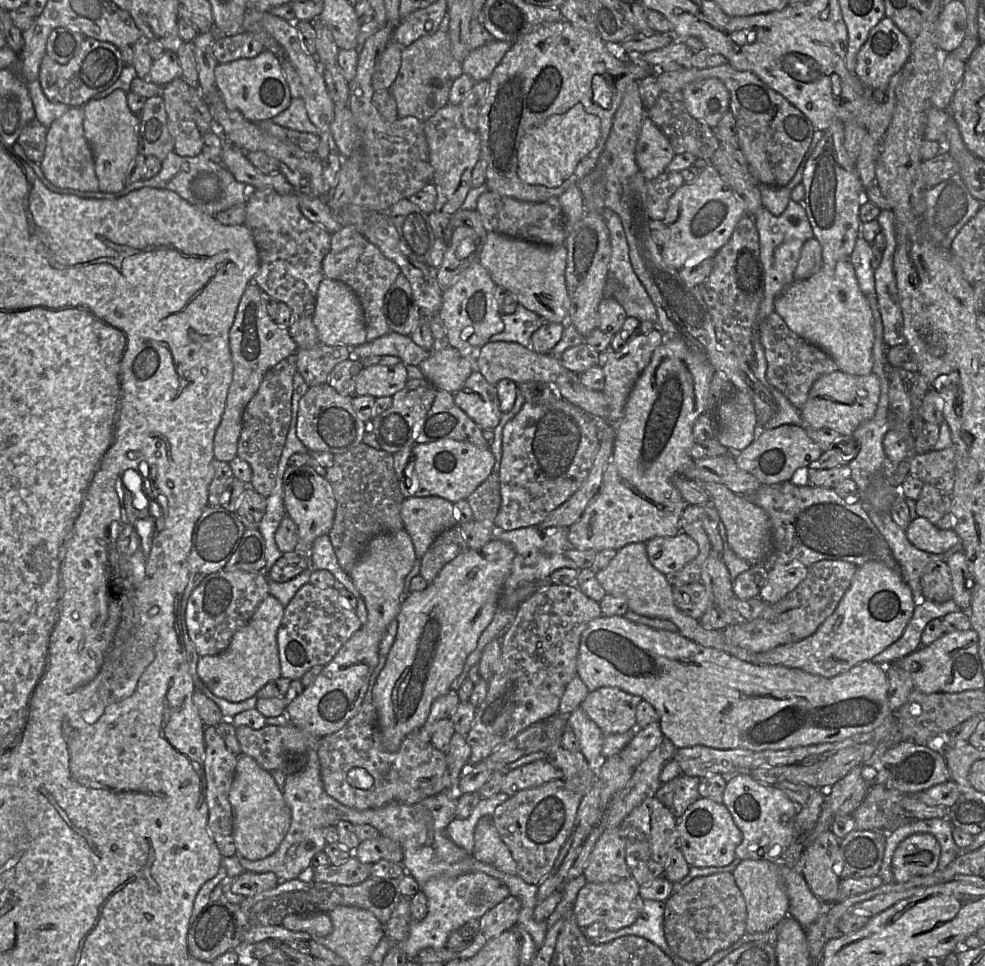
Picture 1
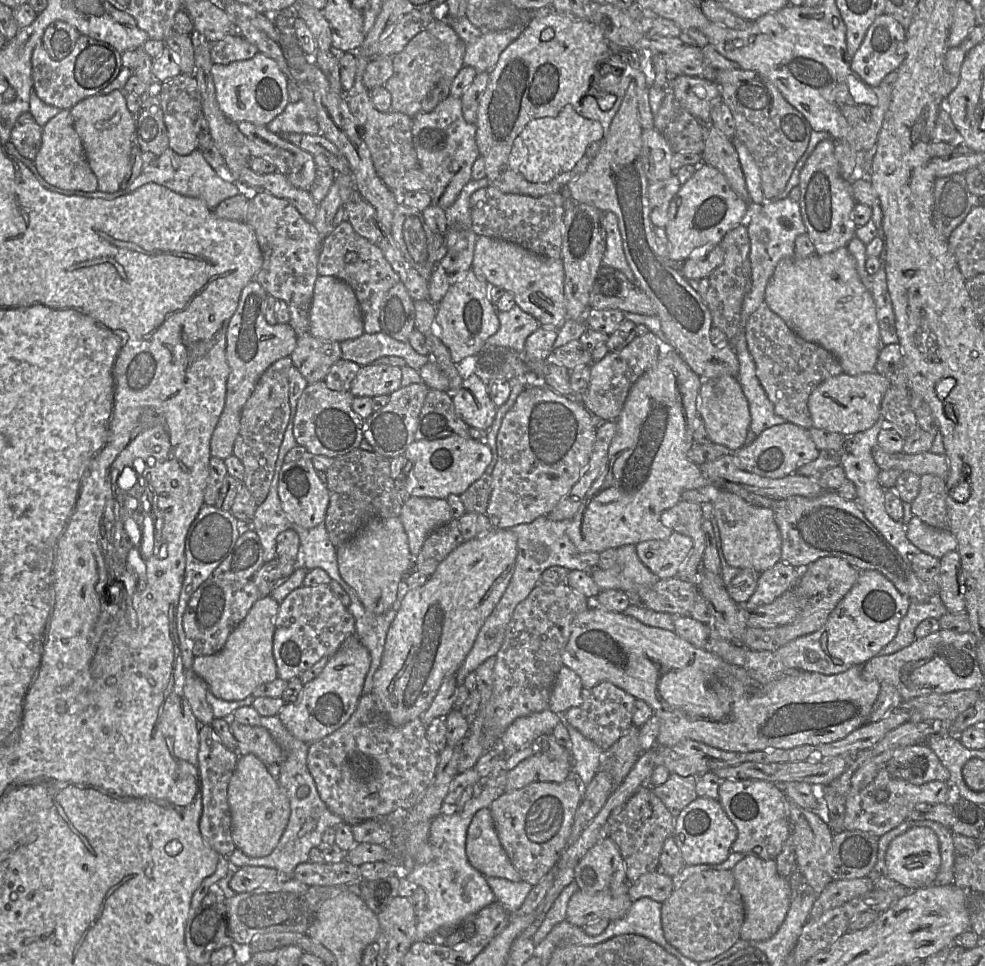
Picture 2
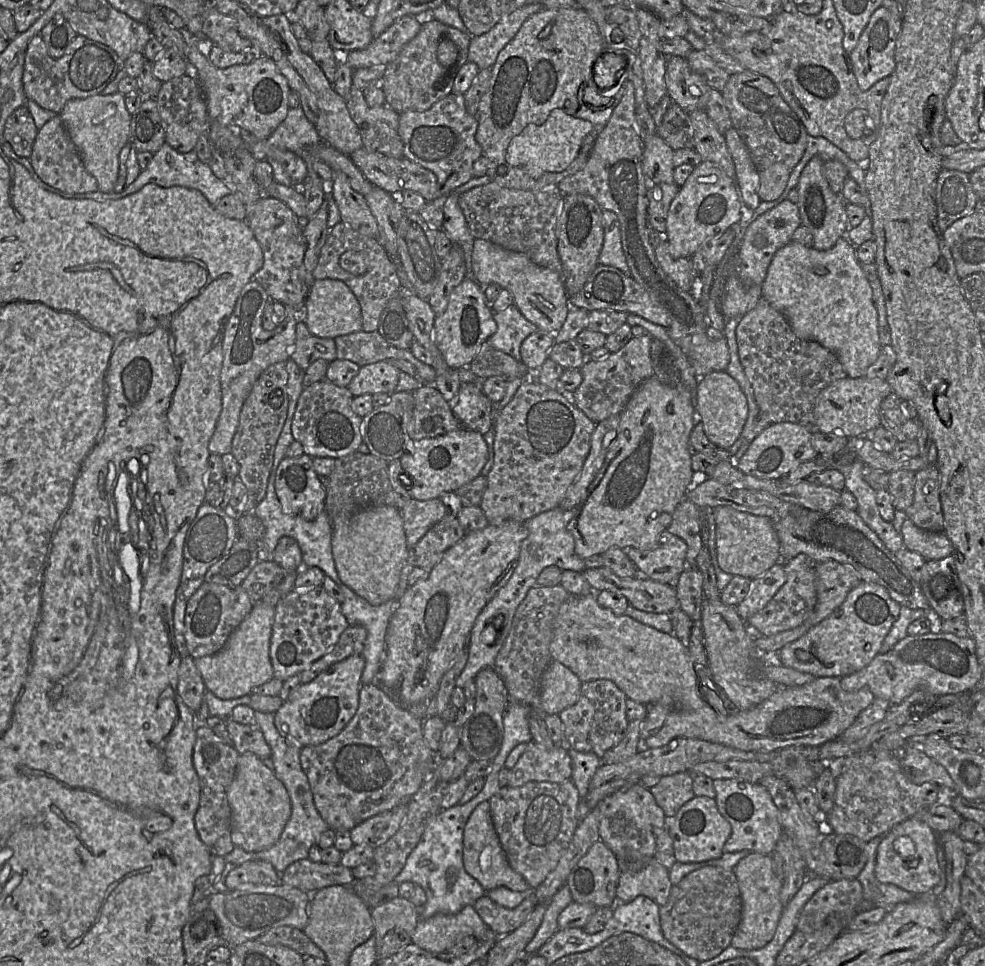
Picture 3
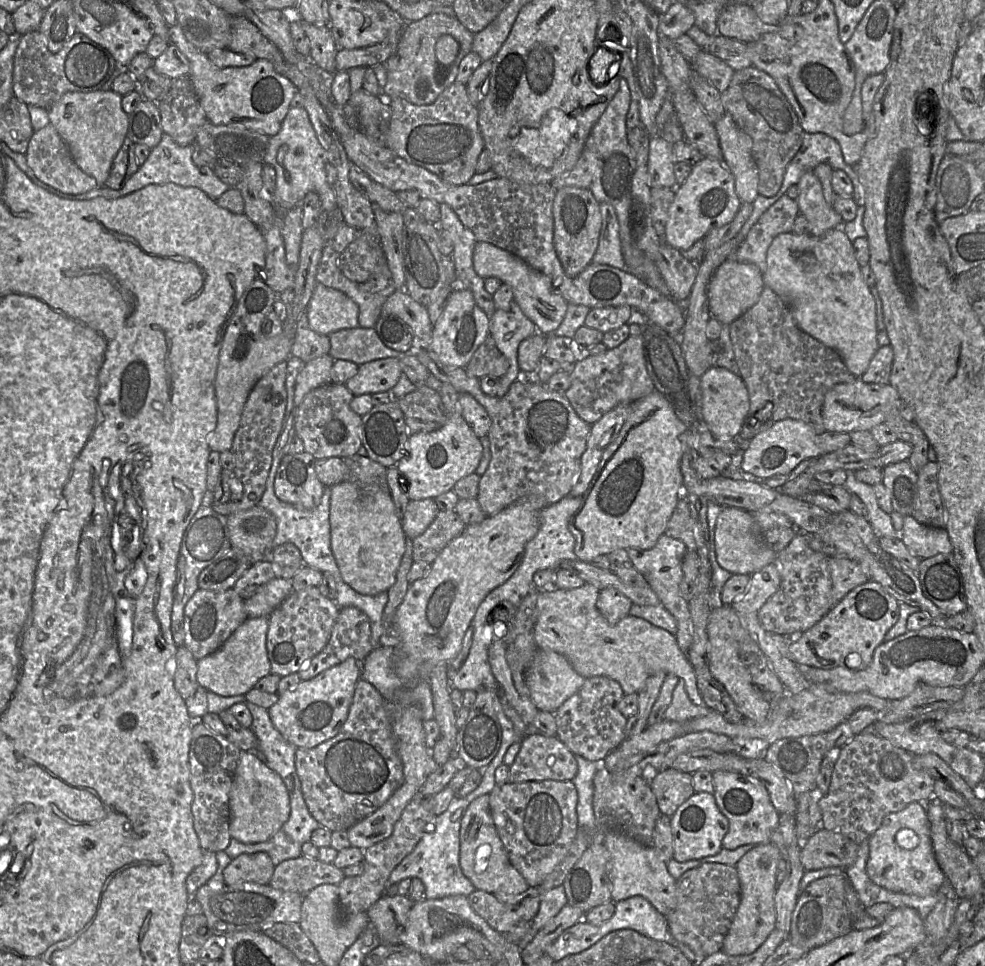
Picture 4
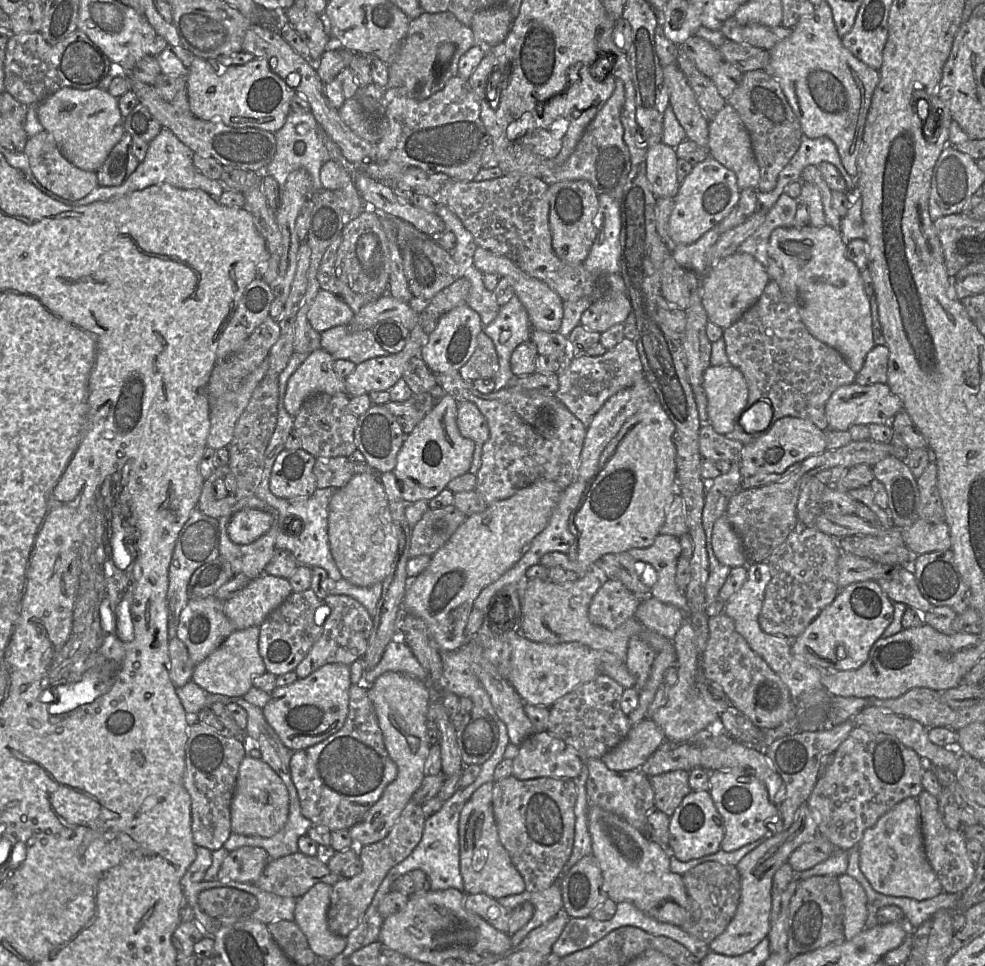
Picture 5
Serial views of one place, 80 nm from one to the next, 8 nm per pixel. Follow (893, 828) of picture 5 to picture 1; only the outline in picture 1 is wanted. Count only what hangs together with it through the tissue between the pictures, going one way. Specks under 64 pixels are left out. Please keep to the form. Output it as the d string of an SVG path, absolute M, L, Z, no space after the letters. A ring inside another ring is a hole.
M929 833L912 834L895 849L891 869L895 882L933 873L939 864L941 846Z

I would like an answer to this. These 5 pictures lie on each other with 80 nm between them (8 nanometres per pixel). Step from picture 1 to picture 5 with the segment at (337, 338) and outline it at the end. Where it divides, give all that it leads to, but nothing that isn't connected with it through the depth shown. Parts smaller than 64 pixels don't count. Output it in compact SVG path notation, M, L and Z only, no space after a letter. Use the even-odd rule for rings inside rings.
M320 289L307 317L311 327L322 333L335 326L347 326L354 315L353 310L342 299L329 291Z

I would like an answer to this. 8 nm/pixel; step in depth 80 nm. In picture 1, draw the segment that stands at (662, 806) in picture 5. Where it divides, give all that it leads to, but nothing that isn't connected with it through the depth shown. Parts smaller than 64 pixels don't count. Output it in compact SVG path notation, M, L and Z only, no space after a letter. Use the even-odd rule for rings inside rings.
M678 775L662 784L655 797L680 819L686 809L701 797L698 790L700 780L698 777Z

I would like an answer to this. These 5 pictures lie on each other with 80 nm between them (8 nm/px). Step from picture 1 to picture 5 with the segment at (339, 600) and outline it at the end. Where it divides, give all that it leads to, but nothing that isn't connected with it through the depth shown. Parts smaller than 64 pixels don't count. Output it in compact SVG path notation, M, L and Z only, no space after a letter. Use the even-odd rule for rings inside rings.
M312 589L294 592L259 626L259 654L266 671L280 676L295 671L313 644L322 634L323 625L330 614L329 606Z

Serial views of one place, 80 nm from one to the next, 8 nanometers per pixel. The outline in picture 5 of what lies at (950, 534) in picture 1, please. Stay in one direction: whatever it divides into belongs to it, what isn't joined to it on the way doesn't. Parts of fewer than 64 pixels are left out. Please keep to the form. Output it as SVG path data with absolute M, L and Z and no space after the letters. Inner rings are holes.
M918 519L908 529L901 530L905 545L913 555L951 549L949 527L945 521L932 524Z

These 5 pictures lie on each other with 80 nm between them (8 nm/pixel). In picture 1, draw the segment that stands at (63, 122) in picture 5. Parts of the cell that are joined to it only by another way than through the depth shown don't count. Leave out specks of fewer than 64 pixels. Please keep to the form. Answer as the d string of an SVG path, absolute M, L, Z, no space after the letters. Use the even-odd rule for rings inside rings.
M117 89L102 99L91 99L83 106L83 130L94 155L99 191L116 193L126 186L126 176L138 151L139 121L127 105L127 92Z

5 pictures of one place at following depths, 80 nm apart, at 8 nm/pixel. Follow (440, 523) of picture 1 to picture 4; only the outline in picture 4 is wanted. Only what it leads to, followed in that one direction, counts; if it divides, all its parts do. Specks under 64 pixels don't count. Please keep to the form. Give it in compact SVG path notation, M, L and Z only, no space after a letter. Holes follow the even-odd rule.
M433 498L410 500L402 516L405 535L413 540L423 534L439 512L440 509Z

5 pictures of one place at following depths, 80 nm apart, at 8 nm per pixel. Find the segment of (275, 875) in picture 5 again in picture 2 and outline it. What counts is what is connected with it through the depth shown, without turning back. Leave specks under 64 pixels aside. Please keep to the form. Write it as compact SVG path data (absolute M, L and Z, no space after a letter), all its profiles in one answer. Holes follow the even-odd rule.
M345 859L334 864L304 862L295 868L291 877L309 887L349 885L361 879L359 867Z

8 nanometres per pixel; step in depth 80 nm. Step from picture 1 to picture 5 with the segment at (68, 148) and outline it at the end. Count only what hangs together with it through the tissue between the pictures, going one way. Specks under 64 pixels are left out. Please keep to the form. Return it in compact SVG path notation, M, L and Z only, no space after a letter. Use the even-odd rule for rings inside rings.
M45 130L28 137L23 152L27 156L30 169L38 182L62 198L79 200L98 186L96 172L82 170L69 162L60 152L53 137Z

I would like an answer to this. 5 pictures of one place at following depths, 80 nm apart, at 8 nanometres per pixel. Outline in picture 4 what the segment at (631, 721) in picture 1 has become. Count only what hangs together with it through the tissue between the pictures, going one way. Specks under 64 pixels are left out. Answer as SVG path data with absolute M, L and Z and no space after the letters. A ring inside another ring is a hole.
M592 677L586 679L582 688L567 699L555 712L557 737L571 750L574 755L580 755L592 762L603 762L626 739L628 718L620 711L619 704L625 696L621 685L608 677Z

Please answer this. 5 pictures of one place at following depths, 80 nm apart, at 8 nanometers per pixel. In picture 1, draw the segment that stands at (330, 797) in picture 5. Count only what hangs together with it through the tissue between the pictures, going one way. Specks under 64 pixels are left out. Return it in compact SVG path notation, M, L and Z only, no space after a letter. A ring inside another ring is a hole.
M363 702L357 714L341 729L318 741L317 756L326 793L351 808L364 810L389 803L414 804L429 796L455 788L450 780L446 753L421 739L420 731L407 735L398 750L385 749L372 702Z

